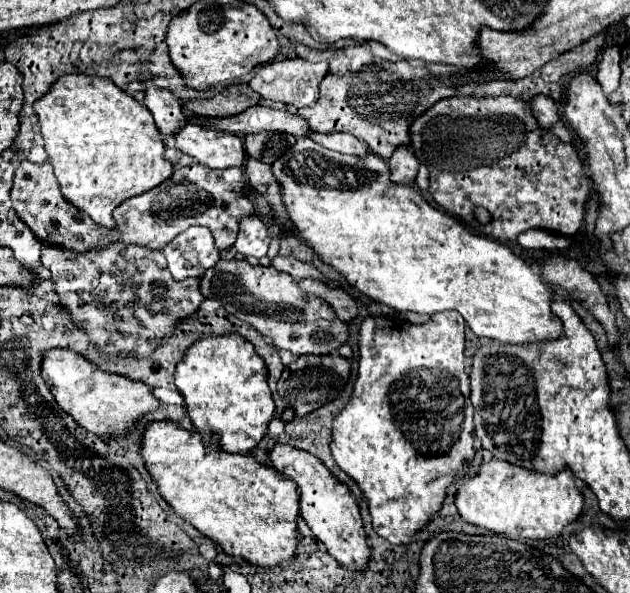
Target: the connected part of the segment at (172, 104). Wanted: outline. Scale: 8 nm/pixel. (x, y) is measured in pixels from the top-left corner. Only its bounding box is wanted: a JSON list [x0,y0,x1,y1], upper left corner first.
[140,73,188,137]

